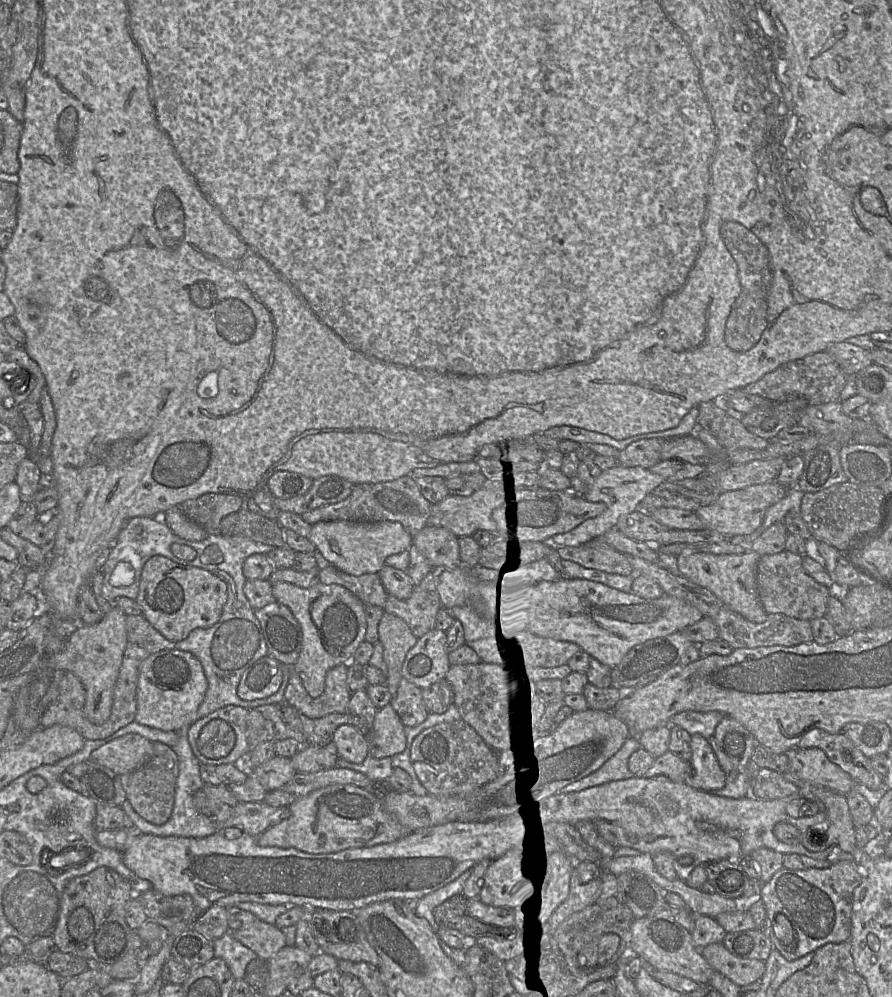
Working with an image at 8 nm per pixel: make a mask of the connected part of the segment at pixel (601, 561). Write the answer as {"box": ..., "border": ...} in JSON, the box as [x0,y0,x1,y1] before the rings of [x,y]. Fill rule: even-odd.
{"box":[557,535,633,575],"border":[[[603,535],[576,547],[557,547],[562,560],[570,560],[585,568],[597,569],[607,573],[631,575],[633,568],[628,556],[604,539]]]}

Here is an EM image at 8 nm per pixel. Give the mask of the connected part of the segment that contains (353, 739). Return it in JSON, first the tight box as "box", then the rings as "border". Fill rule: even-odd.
{"box":[332,725,369,764],"border":[[[341,725],[334,732],[332,739],[335,752],[340,758],[348,762],[360,764],[369,754],[367,736],[354,726]]]}

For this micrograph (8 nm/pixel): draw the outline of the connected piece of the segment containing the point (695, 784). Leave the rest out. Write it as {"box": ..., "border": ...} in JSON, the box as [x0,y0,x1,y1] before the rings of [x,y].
{"box":[686,734,726,792],"border":[[[700,734],[691,736],[692,756],[686,785],[706,792],[715,792],[726,785],[726,775],[706,738]]]}

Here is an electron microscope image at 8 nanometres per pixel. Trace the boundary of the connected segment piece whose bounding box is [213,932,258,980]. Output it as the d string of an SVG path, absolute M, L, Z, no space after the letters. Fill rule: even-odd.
M227 932L222 937L213 940L214 956L221 958L229 967L235 980L244 980L247 965L258 956Z

